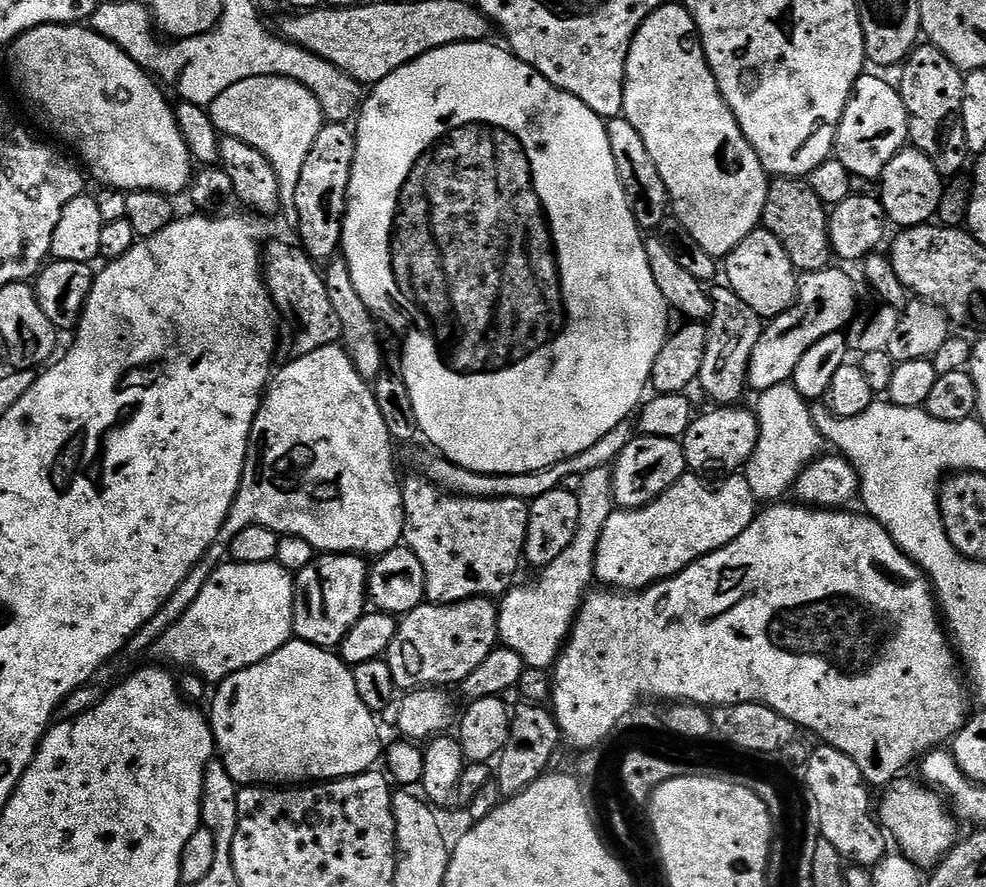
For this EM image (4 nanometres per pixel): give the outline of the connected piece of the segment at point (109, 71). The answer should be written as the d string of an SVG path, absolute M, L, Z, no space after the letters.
M43 24L34 30L22 33L11 45L10 51L12 51L12 76L20 83L21 94L48 119L49 126L58 135L65 136L68 140L80 140L80 152L84 155L85 162L88 163L89 169L87 168L87 171L89 173L92 171L101 180L99 182L101 185L119 188L127 193L134 190L154 190L165 194L177 194L176 192L182 191L183 188L185 191L189 187L194 175L194 159L179 130L173 105L168 105L167 98L160 93L161 85L143 68L139 68L114 42L110 42L105 36L99 36L88 26L81 26L80 24Z

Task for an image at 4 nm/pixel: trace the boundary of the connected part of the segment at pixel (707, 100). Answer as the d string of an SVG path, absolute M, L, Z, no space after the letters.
M666 2L651 12L632 39L624 75L622 116L634 126L634 130L638 130L638 134L642 134L650 158L654 158L654 166L658 166L658 174L662 174L675 219L690 230L690 238L694 238L706 254L713 258L729 256L738 242L761 223L770 176L756 157L746 134L739 128L730 106L723 100L716 75L708 65L700 31L683 3Z

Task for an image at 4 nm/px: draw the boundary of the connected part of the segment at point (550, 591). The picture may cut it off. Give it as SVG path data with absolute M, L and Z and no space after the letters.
M611 467L590 470L580 477L580 490L576 493L578 498L578 530L574 532L574 539L570 546L554 558L545 568L539 569L537 578L533 584L513 586L499 597L498 600L498 640L501 645L524 659L525 665L532 668L551 669L560 657L560 650L564 647L576 622L576 615L580 613L580 605L584 597L588 595L594 584L596 575L596 551L598 550L598 538L602 538L602 526L606 526L606 518L614 511L614 497L612 494L612 470Z

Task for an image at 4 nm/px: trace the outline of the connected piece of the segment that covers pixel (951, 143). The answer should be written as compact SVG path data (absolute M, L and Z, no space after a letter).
M921 43L912 49L899 69L900 97L908 111L908 139L938 170L941 178L959 176L965 171L964 163L970 160L966 138L962 130L962 90L965 73L961 72L942 50L933 44Z

